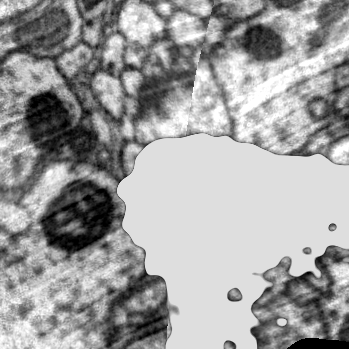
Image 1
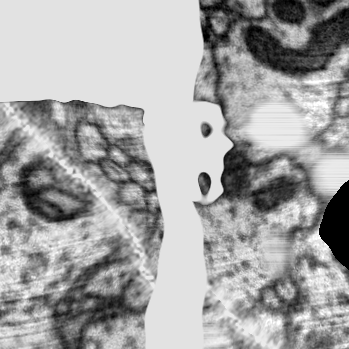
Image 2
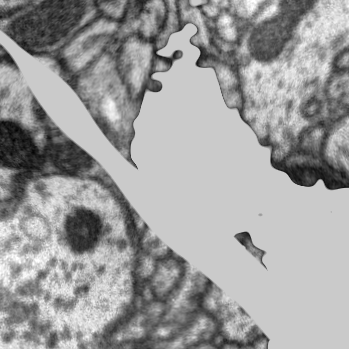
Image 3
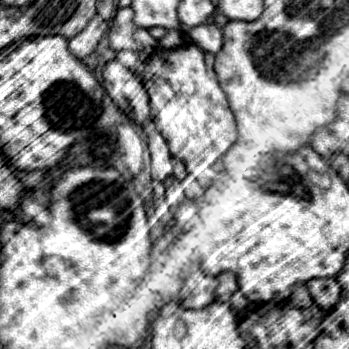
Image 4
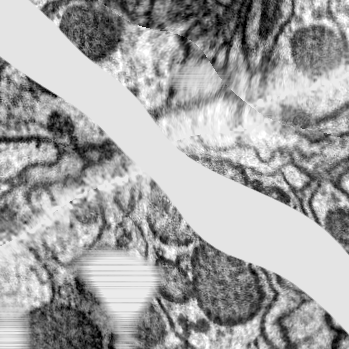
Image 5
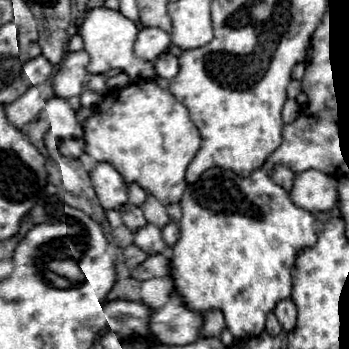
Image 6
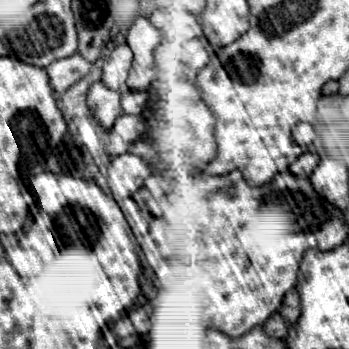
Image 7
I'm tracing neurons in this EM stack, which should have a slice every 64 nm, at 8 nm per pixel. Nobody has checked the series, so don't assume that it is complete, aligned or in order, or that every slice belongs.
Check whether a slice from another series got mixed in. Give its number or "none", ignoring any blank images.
5

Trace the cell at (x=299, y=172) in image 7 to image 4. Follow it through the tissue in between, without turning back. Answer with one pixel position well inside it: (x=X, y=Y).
(x=341, y=163)

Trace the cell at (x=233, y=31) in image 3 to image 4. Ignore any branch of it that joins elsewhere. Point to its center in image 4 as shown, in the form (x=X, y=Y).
(x=209, y=38)

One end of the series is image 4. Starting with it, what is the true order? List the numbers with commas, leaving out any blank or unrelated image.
4, 6, 2, 1, 7, 3

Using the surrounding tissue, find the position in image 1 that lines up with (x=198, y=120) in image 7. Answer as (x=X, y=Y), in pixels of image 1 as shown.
(x=214, y=104)

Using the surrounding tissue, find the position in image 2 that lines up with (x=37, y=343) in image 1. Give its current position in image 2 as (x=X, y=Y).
(x=1, y=314)

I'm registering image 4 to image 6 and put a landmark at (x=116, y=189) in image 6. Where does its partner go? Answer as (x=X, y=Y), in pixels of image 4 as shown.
(x=165, y=158)

